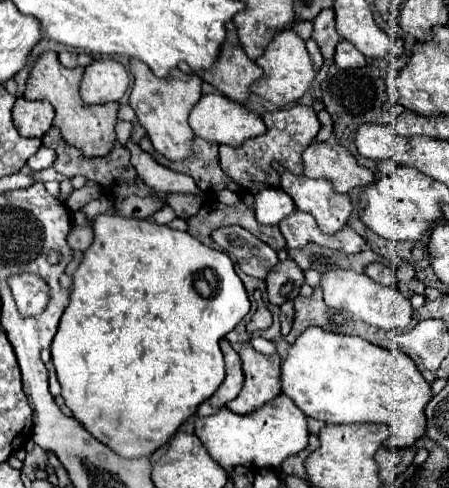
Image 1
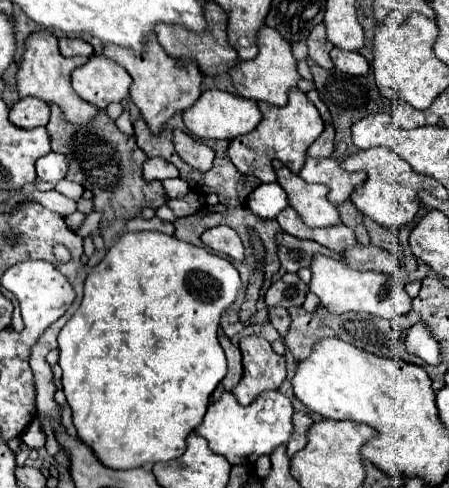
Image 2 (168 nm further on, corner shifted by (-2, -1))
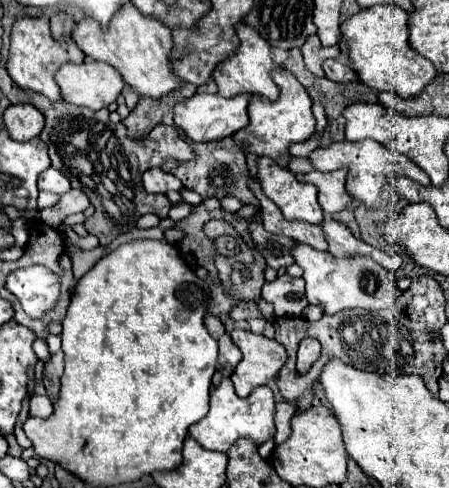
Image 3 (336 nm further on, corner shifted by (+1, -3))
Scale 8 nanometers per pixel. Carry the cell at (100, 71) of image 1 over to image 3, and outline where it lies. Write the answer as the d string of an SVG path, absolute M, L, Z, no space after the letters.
M87 59L81 65L67 63L55 73L65 103L89 109L109 107L123 89L123 79L109 63Z

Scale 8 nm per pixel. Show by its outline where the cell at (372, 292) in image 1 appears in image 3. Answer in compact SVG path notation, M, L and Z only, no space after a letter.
M295 243L291 249L295 263L303 269L303 279L307 285L307 299L311 305L323 305L327 315L339 313L343 309L389 309L401 295L389 273L377 265L371 257L333 257L329 251L315 251L305 243Z

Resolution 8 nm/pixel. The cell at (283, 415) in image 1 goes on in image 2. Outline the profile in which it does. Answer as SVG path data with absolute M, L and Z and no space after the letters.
M264 391L256 401L248 407L240 405L232 393L222 393L222 397L212 403L196 427L196 433L202 435L210 449L218 455L224 455L230 465L254 465L258 457L272 455L272 451L280 445L286 445L294 433L292 425L294 407L286 395L280 391Z

